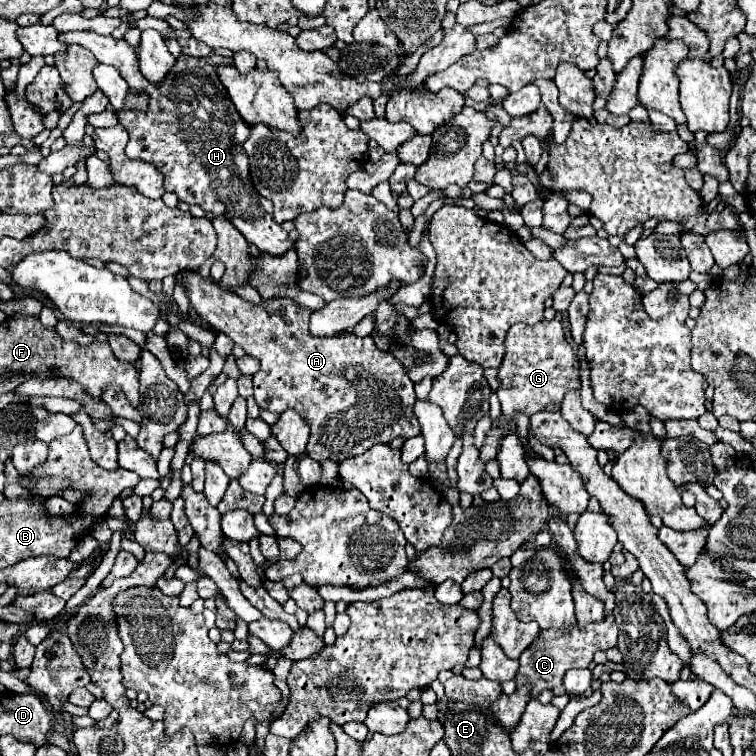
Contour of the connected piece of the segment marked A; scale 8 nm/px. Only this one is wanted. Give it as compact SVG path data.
M183 269L175 275L175 281L183 285L191 307L197 315L207 321L217 331L229 335L235 343L239 343L247 355L261 361L261 371L253 375L253 389L255 401L261 409L279 413L287 409L295 409L309 425L311 437L307 443L307 455L315 461L343 461L353 455L361 455L371 449L375 443L391 443L397 437L411 439L421 433L419 421L415 419L413 405L415 405L415 389L413 381L403 371L403 365L395 361L387 351L381 351L373 337L357 337L353 333L341 333L339 337L311 337L307 333L307 317L311 309L303 309L295 305L291 299L273 297L263 301L261 305L251 305L249 301L241 299L235 293L223 293L217 283L209 281L207 277L199 275L197 271Z

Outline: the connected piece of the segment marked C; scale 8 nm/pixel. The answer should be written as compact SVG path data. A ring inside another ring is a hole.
M605 615L603 623L591 623L586 627L573 625L571 629L543 629L539 635L539 641L531 645L531 649L525 649L519 663L519 673L515 677L517 687L531 685L529 697L535 699L543 689L553 689L563 683L563 677L569 669L587 669L593 661L595 651L605 651L617 645L617 623L613 615Z

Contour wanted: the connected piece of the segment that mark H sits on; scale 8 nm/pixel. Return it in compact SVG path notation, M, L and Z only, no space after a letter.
M93 31L61 33L59 39L67 45L77 43L89 49L99 63L115 65L129 83L131 93L147 93L147 111L117 111L119 123L129 133L125 149L129 159L153 163L165 177L165 189L177 193L179 201L201 205L209 215L227 217L263 253L283 255L293 247L287 233L273 219L271 201L261 197L251 181L249 157L243 149L243 143L249 139L249 125L239 117L217 75L217 67L233 65L233 59L219 55L201 59L181 53L165 79L151 83L139 69L135 49L123 39L117 41L111 35L97 35Z

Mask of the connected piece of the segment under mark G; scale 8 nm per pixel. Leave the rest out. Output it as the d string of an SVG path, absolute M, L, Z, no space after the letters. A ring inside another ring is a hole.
M561 315L537 325L511 327L505 337L505 357L497 371L497 379L501 383L497 395L503 415L507 419L515 419L519 415L531 417L533 413L543 411L547 405L561 405L569 391L581 389L577 367L579 359L563 333Z

